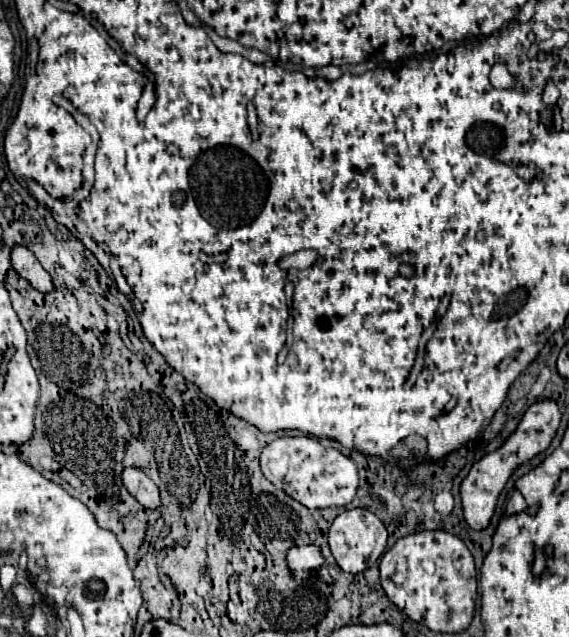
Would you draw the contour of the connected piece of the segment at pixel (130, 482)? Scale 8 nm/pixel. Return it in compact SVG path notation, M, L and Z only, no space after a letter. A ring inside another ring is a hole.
M125 467L121 471L121 481L125 485L125 489L147 509L155 509L161 505L159 499L159 489L157 485L145 475L145 471L137 469L137 467Z

